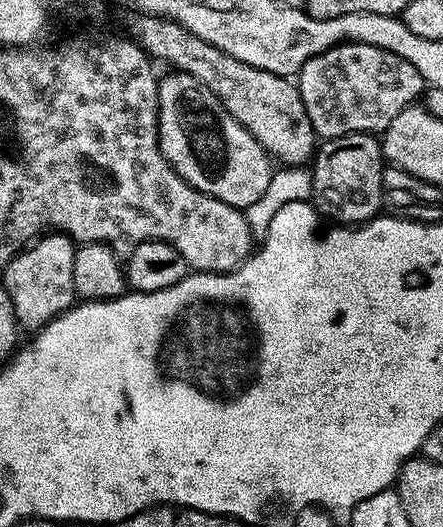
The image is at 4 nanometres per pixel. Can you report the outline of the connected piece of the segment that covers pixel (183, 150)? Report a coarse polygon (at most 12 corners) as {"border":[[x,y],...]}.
{"border":[[191,75],[158,79],[158,150],[247,209],[270,156]]}

